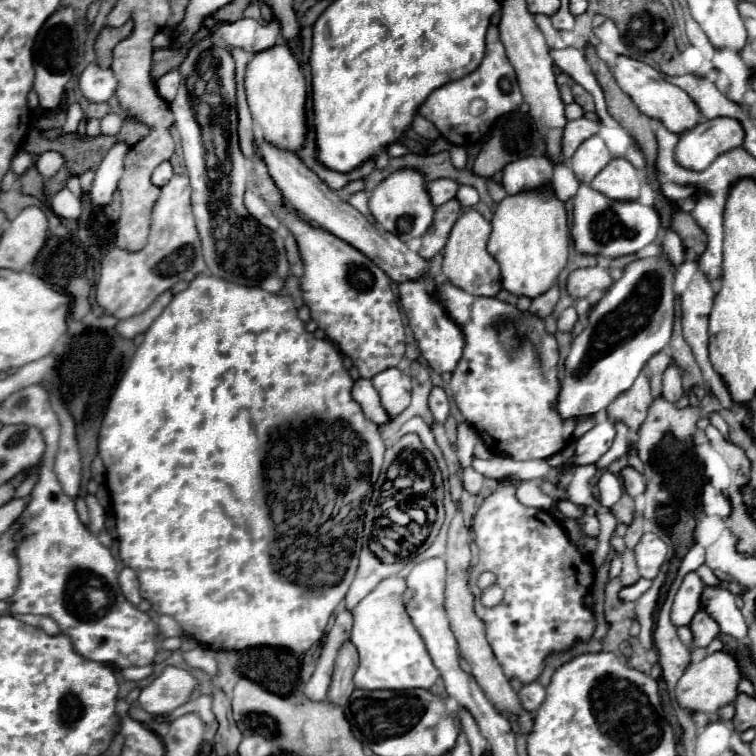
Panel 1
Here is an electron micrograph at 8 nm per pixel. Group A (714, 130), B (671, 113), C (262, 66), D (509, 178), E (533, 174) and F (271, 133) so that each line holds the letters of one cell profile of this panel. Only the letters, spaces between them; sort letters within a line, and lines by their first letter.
A
B
C F
D E

